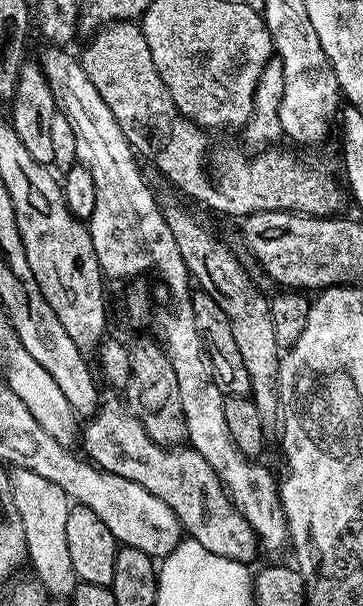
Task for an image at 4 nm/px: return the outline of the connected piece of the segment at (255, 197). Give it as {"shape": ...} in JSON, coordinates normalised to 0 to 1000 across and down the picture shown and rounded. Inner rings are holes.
{"shape":[[[375,36],[292,38],[259,58],[267,59],[237,74],[234,86],[220,86],[218,91],[223,111],[240,120],[251,140],[262,140],[262,147],[273,147],[273,160],[295,167],[295,180],[306,180],[317,200],[328,200],[369,251],[391,264],[413,262],[504,320],[523,322],[537,333],[556,335],[609,355],[656,358],[700,355],[716,348],[813,348],[824,355],[917,358],[937,350],[928,347],[948,338],[950,328],[956,335],[956,322],[937,300],[928,304],[912,290],[826,269],[802,251],[719,246],[700,254],[708,256],[700,262],[683,262],[661,241],[639,243],[636,238],[617,236],[609,226],[579,226],[543,205],[490,186],[460,140],[449,140],[449,127],[438,127],[438,114],[427,114],[427,101],[416,101],[405,61],[394,61]]]}

